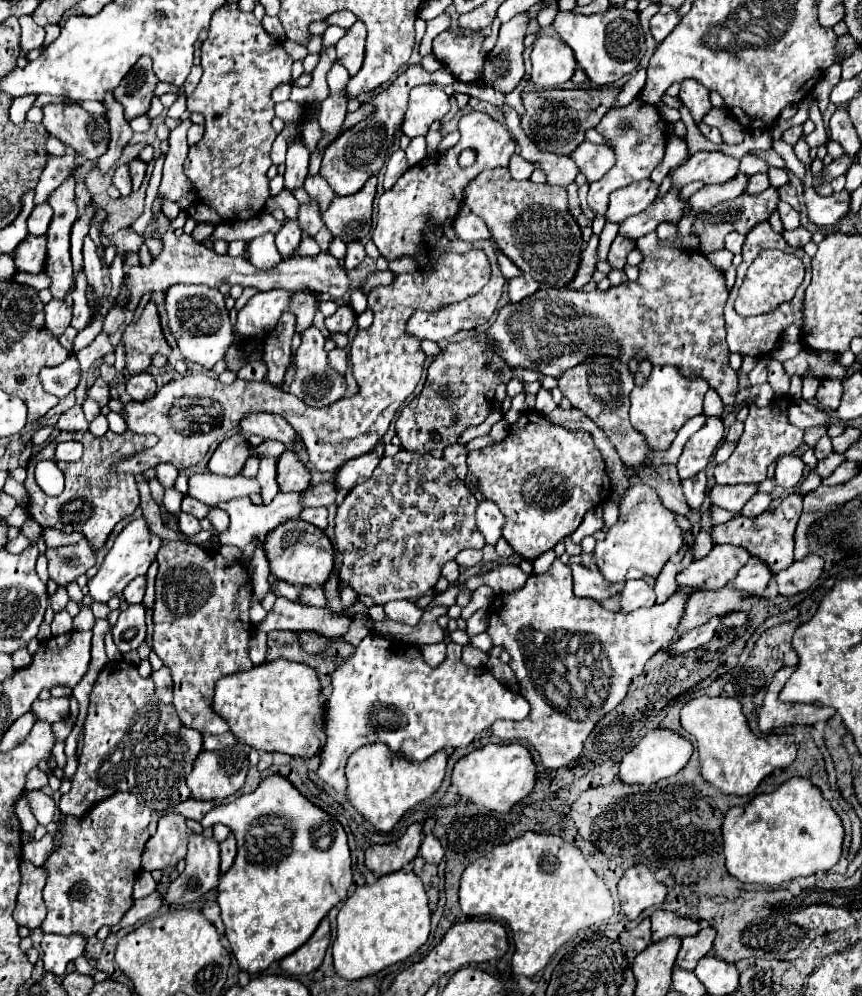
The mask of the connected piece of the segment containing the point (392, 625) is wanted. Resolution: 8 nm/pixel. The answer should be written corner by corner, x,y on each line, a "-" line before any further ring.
445,606
433,608
431,612
423,614
421,622
413,627
394,622
391,618
373,620
365,612
365,624
367,624
369,632
373,632
373,634
381,634
381,636
387,636
387,638
396,638
407,644
417,644
417,646
421,646
421,644
435,644
435,642
443,642
443,628
437,624
437,618
443,616
445,612
447,612

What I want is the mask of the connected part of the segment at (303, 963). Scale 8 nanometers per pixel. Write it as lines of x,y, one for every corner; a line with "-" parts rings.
323,918
321,924
317,926
317,930
313,932
313,936
293,954
285,956
279,966
287,976
299,976
299,974
309,974
313,970
317,970
325,958
325,950
329,946
329,920

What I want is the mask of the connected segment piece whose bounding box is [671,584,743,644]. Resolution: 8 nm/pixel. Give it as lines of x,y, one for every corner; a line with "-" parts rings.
731,584
725,586
725,590
717,590
717,592
709,592
709,594
705,594
705,592
689,594
689,598
685,602
685,612
679,620
675,636
671,638
671,644
677,642
689,630
705,624
713,614
733,612
733,608
739,602
743,602
743,598
741,598
741,594
733,594

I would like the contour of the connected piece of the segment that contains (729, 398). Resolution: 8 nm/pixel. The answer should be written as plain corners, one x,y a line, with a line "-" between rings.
647,234
645,238
639,238
637,240
637,248
641,250
641,254
645,256
643,262
639,264
639,278
633,282
633,284
621,284
621,286
615,286
615,288
609,288
607,292
601,292
601,290
593,290
593,292
583,292
583,290
565,290
565,288
539,288
533,296
527,296
525,300
517,302
517,304
507,304
499,310
495,322
485,330
485,340
487,340
487,350
497,354
499,358
505,360
507,366
511,368
529,368
529,370
537,370
539,374
545,374
545,376
557,376
565,370
569,370
573,364
581,362
587,358
587,354
609,354
609,356
615,356
615,358
623,358
623,362
629,362
631,356
635,356
637,360
643,360
643,358
649,358
651,364
669,364
669,366
677,366
683,374
687,376
701,376
709,382
711,388
715,388
715,392
721,396
721,400
725,404
735,404
735,396
737,396
737,372
729,366
729,348
727,348
727,342
725,342
725,320
723,320
723,306
725,306
725,300
727,300
727,288
725,288
725,278
723,278
723,272
719,272
717,268
713,268
709,264
709,260
699,254
699,252
685,252
685,250
661,250
657,248
657,236
655,234

